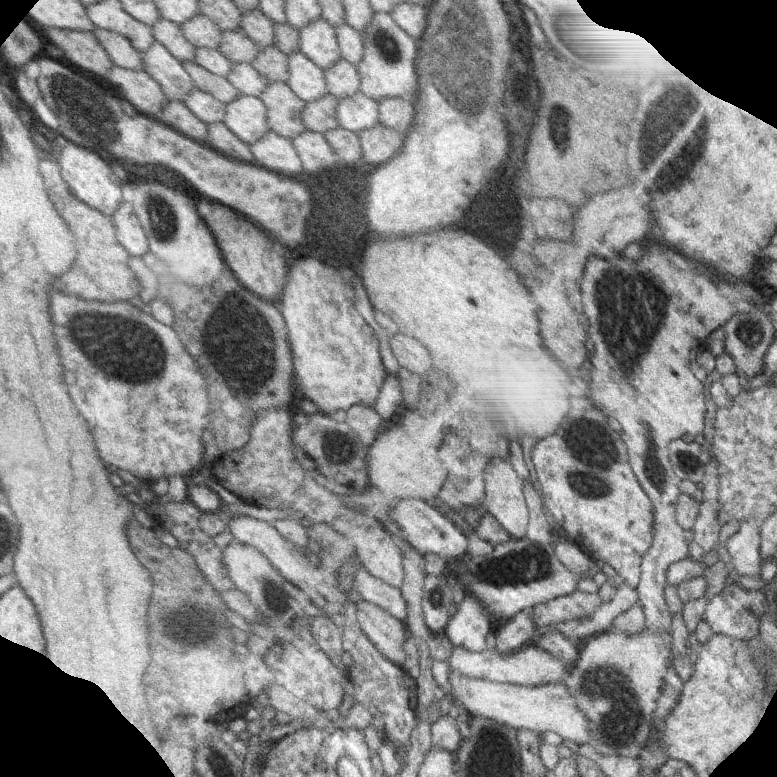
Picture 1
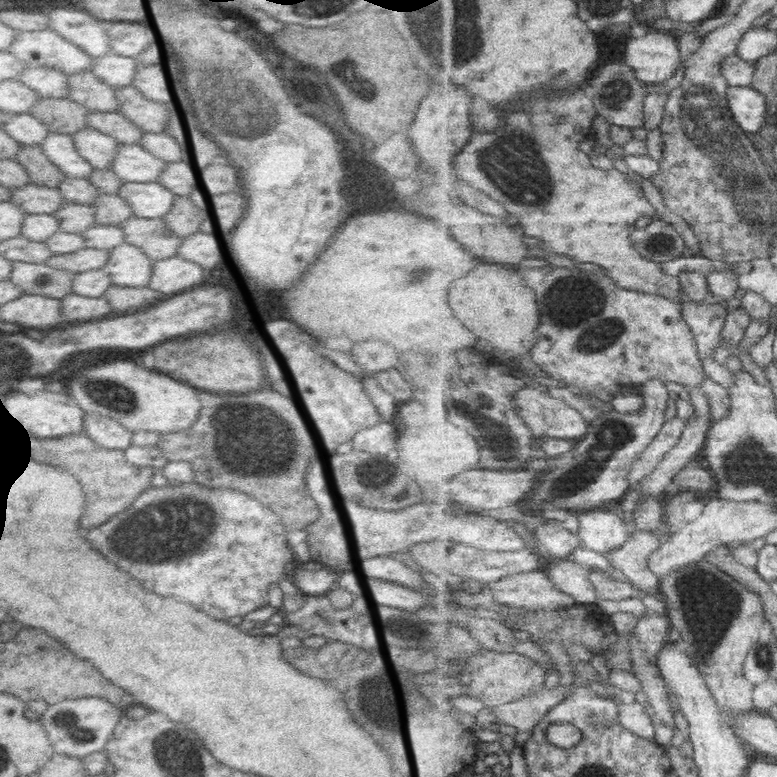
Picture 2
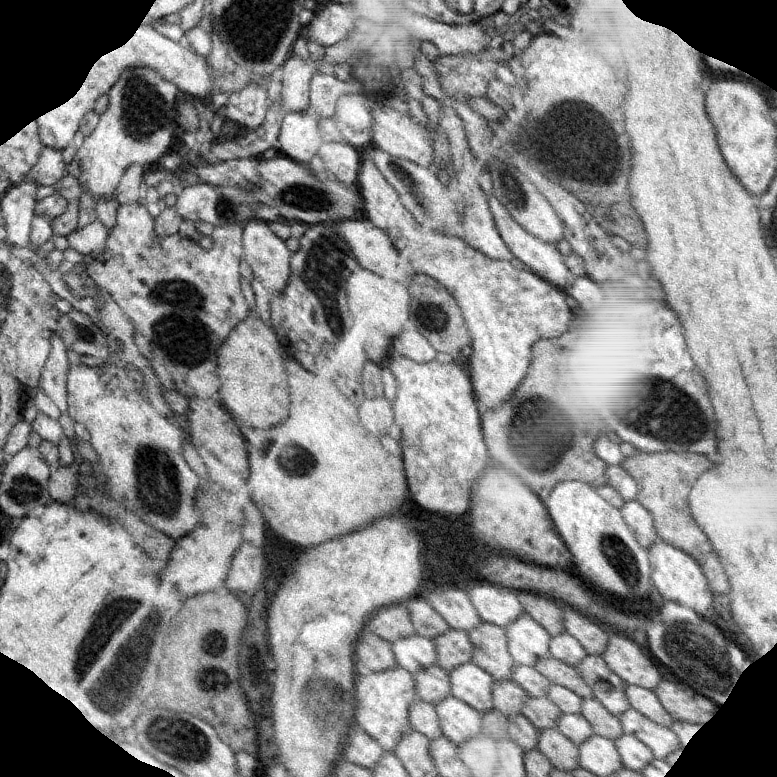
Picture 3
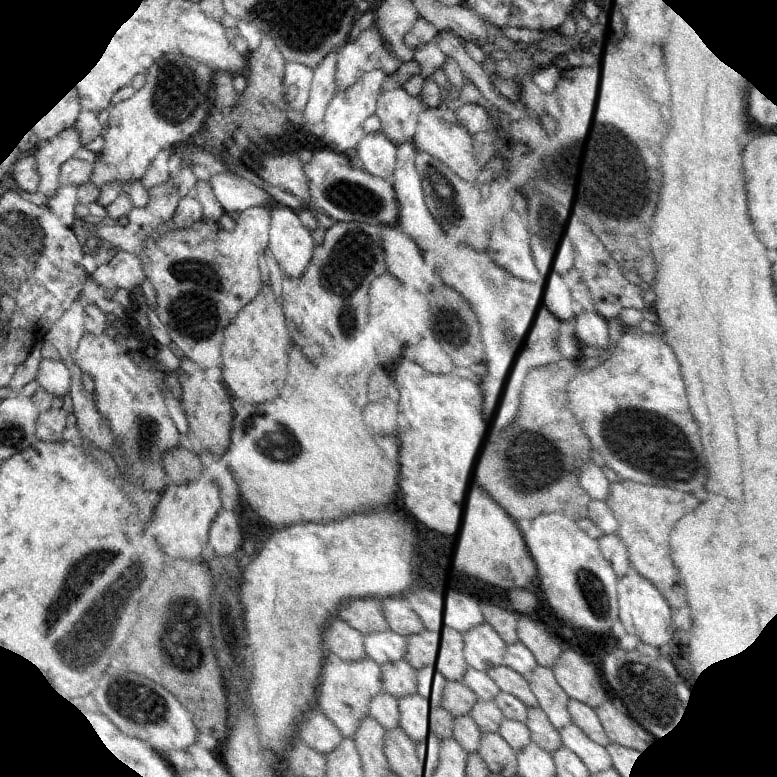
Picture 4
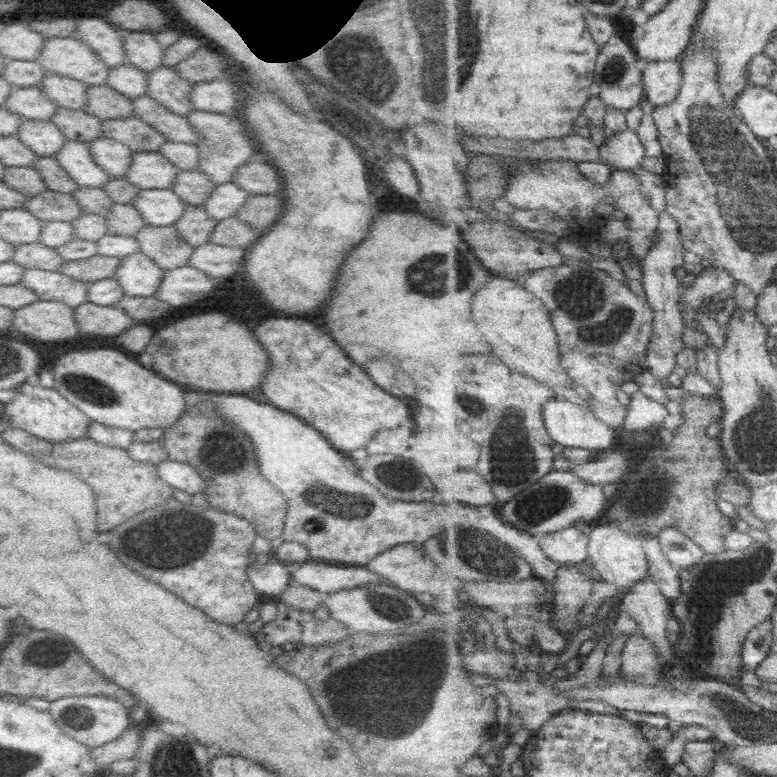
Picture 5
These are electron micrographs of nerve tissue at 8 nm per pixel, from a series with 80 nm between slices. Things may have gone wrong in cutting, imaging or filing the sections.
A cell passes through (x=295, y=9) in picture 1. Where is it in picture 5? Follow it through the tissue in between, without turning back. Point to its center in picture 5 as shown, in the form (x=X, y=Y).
(x=112, y=158)

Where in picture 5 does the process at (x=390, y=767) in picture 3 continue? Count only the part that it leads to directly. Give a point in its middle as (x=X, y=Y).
(x=164, y=85)

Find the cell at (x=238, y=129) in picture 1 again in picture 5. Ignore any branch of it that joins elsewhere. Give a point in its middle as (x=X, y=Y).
(x=136, y=276)

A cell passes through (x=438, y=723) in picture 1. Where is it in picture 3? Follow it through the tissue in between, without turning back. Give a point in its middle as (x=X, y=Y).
(x=330, y=22)

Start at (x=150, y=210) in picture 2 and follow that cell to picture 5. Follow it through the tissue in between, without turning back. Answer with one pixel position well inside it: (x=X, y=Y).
(x=158, y=207)

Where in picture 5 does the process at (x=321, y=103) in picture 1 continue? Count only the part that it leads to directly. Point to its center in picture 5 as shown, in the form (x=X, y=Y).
(x=194, y=227)

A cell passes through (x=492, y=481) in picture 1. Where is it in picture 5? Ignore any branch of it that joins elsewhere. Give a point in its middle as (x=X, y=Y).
(x=569, y=424)

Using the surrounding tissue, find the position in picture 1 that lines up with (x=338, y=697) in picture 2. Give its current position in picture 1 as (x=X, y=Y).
(x=146, y=588)

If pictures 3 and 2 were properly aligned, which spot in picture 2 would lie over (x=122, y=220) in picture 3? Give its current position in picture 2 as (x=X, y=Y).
(x=694, y=357)

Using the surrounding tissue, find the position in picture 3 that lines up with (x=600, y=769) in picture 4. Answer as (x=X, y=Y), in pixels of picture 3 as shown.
(x=662, y=744)

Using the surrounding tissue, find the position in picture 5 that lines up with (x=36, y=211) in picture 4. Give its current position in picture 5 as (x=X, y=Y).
(x=764, y=258)

